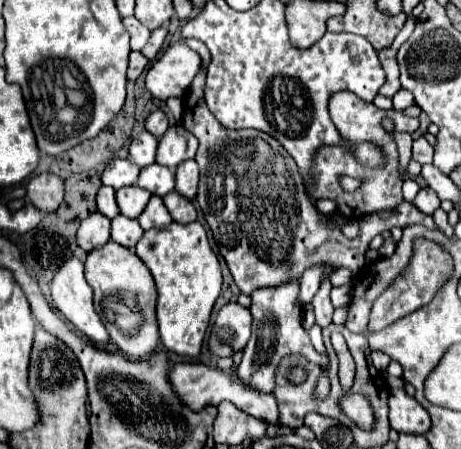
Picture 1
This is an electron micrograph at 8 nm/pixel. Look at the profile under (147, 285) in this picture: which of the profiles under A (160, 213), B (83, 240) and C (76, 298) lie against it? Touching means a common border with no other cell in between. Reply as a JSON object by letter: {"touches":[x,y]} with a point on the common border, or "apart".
{"A":"apart","B":{"touches":[99,246]},"C":{"touches":[93,303]}}

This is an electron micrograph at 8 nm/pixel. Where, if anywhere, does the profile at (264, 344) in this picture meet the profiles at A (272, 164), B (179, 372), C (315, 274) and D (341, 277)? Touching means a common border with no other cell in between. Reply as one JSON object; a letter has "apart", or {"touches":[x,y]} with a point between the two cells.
{"A":{"touches":[273,287]},"B":{"touches":[250,386]},"C":{"touches":[297,296]},"D":"apart"}

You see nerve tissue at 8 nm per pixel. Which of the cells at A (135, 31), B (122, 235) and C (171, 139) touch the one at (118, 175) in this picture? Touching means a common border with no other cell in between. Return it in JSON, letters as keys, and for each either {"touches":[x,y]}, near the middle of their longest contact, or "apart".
{"A":"apart","B":"apart","C":"apart"}

